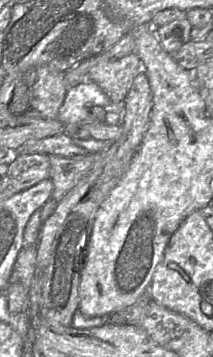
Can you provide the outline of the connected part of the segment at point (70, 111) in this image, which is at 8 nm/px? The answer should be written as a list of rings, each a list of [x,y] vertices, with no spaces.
[[[90,81],[67,90],[57,120],[68,127],[81,127],[84,109],[92,106],[103,107],[106,112],[121,112],[123,116],[123,103],[113,103],[96,83]]]

